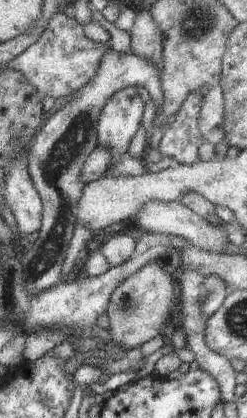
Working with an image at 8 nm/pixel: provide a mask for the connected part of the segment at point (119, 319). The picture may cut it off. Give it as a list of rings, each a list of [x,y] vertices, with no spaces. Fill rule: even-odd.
[[[154,262],[143,266],[114,289],[105,310],[109,318],[111,341],[128,351],[141,347],[144,342],[152,340],[164,330],[164,326],[170,322],[170,308],[178,302],[172,277]]]

